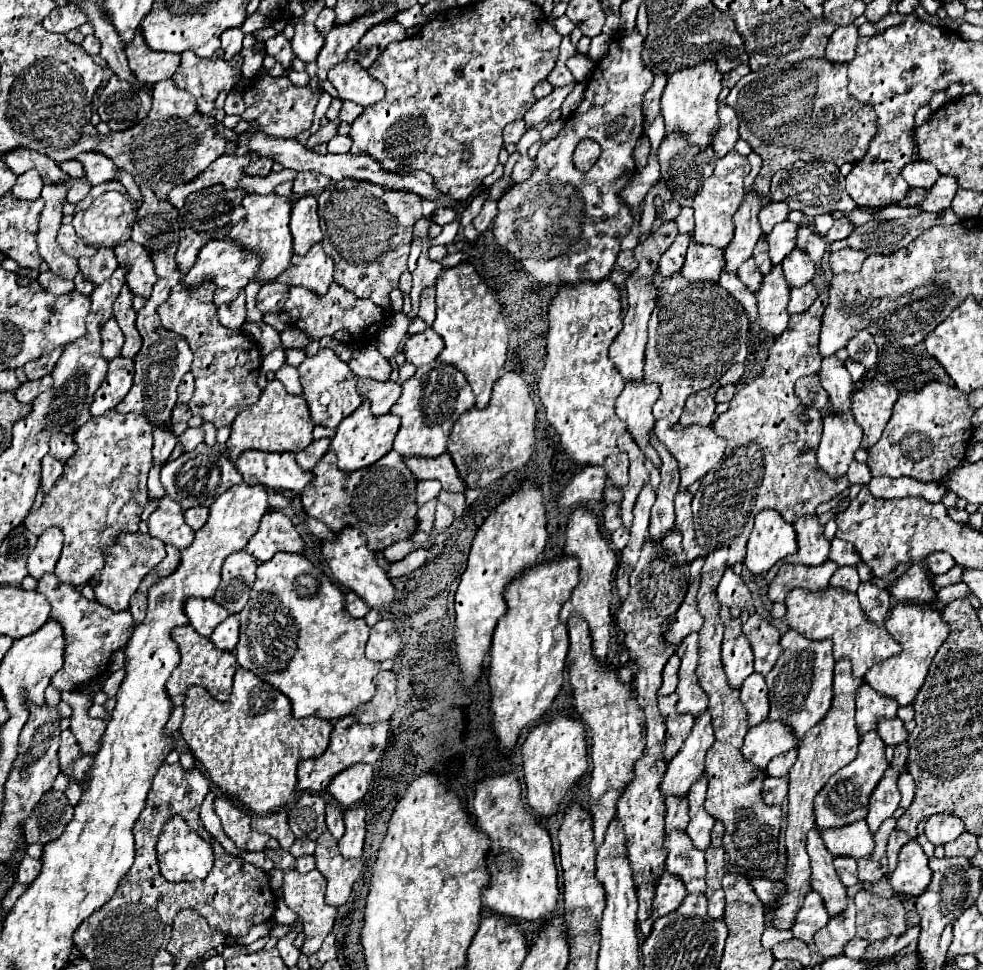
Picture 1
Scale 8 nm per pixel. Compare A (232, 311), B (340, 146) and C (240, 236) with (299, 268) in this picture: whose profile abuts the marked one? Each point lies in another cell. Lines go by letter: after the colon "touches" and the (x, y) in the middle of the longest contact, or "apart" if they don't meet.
A: apart
B: apart
C: touches (287, 267)

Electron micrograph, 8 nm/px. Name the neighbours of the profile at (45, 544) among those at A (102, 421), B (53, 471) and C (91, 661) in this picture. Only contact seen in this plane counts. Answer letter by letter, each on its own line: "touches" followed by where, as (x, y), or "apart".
A: touches (62, 542)
B: apart
C: touches (43, 573)

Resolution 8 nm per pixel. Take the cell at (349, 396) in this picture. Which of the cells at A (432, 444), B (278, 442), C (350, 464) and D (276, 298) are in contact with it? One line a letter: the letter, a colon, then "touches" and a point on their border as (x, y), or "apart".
A: apart
B: touches (308, 410)
C: touches (349, 414)
D: apart

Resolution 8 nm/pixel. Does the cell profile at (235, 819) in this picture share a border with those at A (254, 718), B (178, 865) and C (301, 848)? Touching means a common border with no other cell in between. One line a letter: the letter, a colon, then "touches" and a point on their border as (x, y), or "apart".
A: touches (237, 803)
B: apart
C: apart

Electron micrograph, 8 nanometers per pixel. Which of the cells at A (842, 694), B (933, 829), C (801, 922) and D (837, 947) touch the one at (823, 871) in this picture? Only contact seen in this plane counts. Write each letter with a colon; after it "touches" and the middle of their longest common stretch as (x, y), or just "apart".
A: touches (808, 858)
B: apart
C: touches (822, 902)
D: touches (843, 911)

